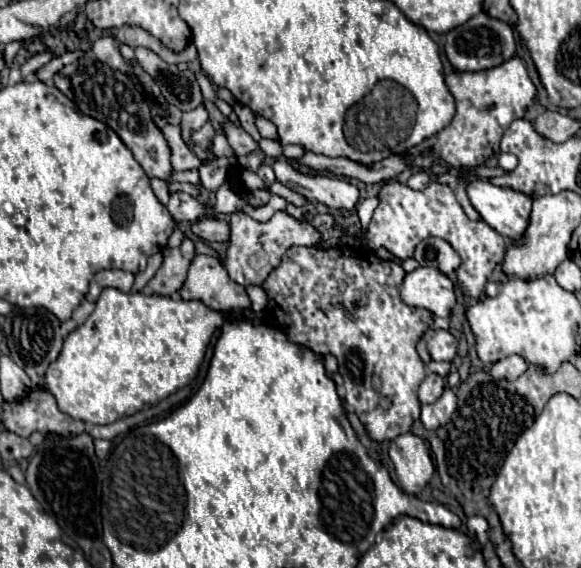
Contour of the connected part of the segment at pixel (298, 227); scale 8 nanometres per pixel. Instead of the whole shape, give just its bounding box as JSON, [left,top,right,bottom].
[224,211,320,287]

